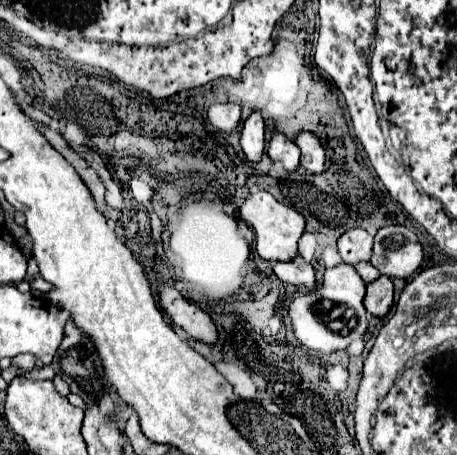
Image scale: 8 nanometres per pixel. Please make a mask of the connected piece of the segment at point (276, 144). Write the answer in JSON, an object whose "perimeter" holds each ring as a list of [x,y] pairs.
{"perimeter":[[[275,130],[267,148],[267,154],[271,160],[281,160],[283,166],[293,172],[299,166],[299,148],[293,144],[291,138],[287,138],[283,132]]]}

